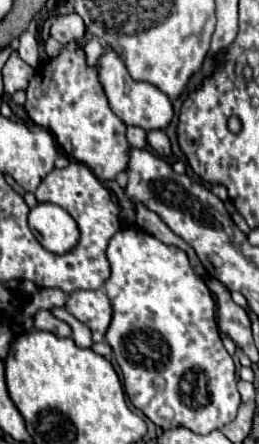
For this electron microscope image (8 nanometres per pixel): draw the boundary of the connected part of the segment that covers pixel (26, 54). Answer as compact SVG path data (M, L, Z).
M25 30L19 40L17 40L17 52L19 56L31 66L37 68L39 66L39 42L35 38L33 30Z

